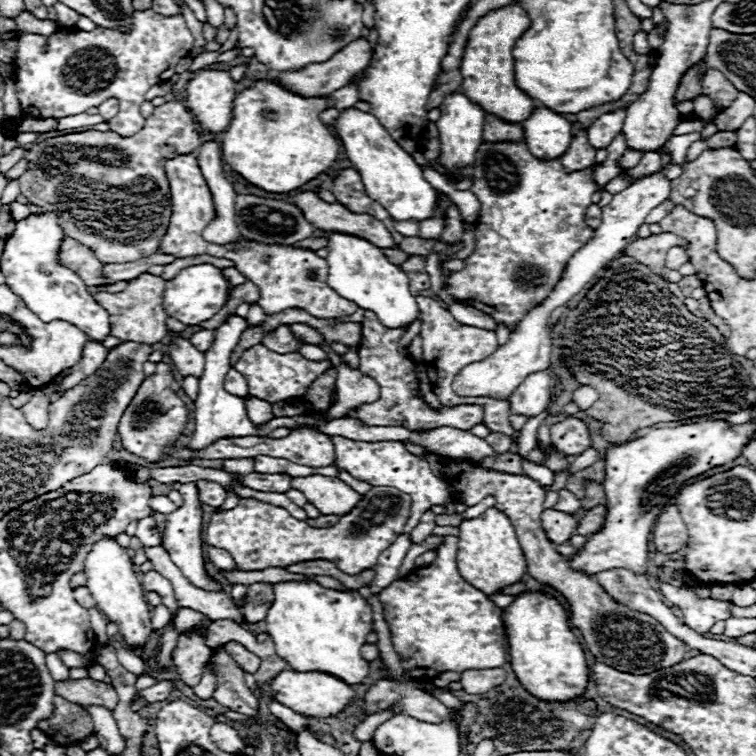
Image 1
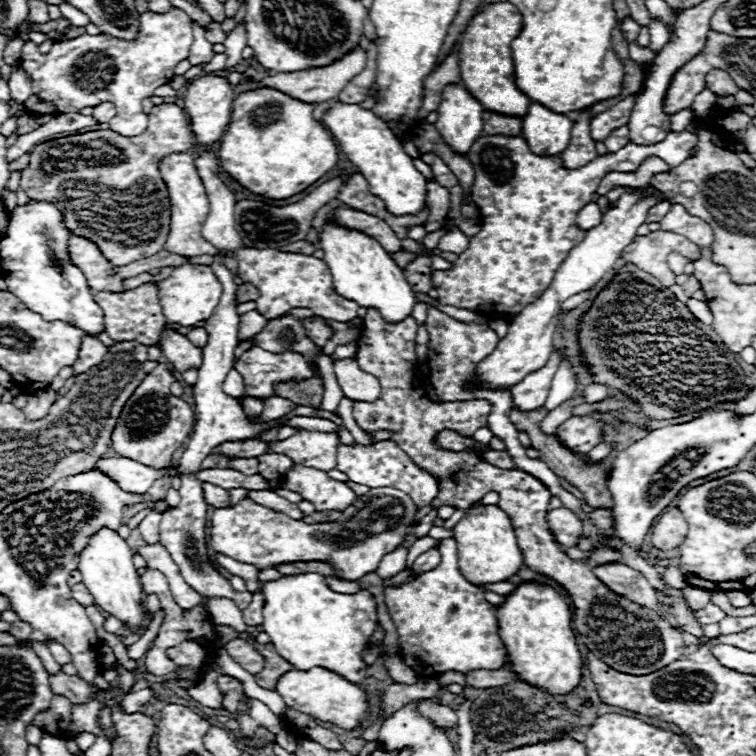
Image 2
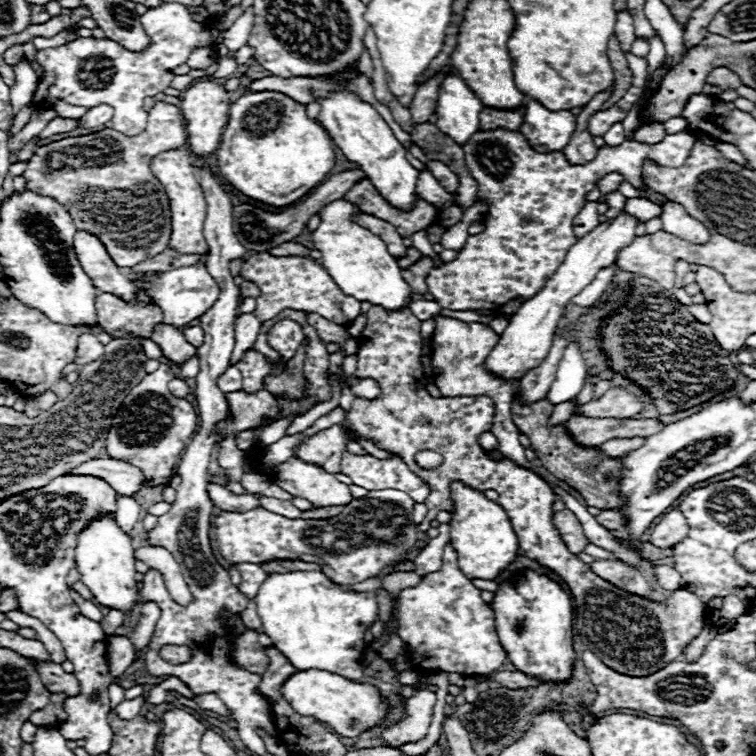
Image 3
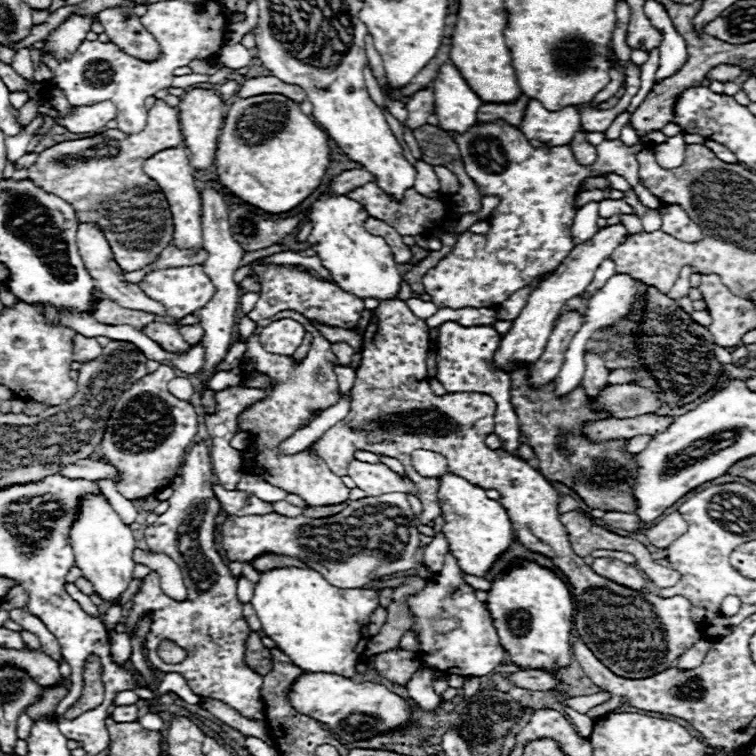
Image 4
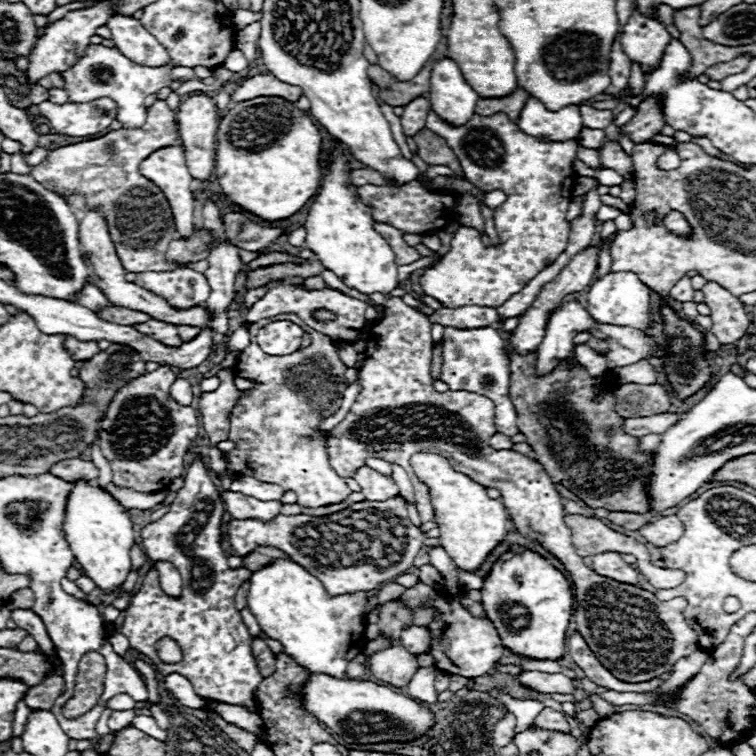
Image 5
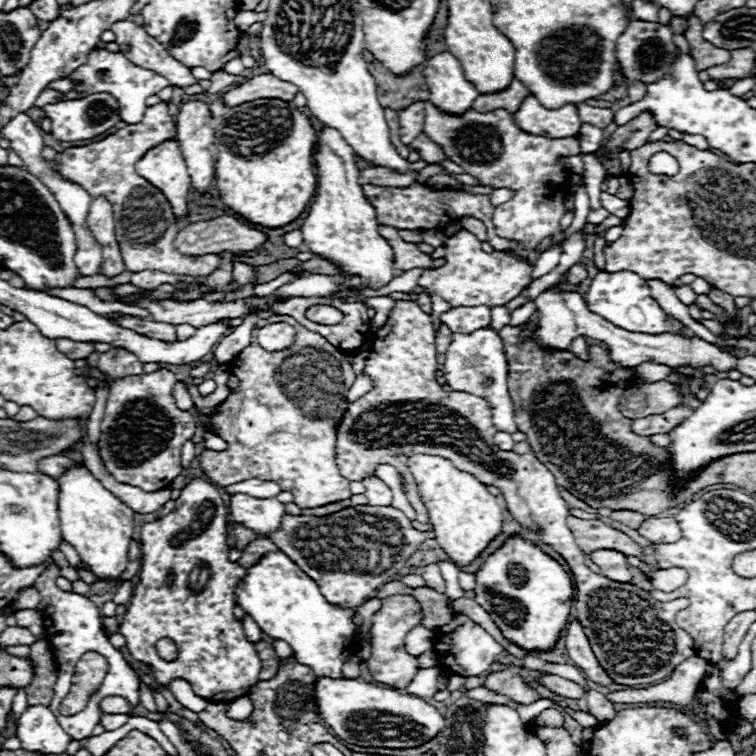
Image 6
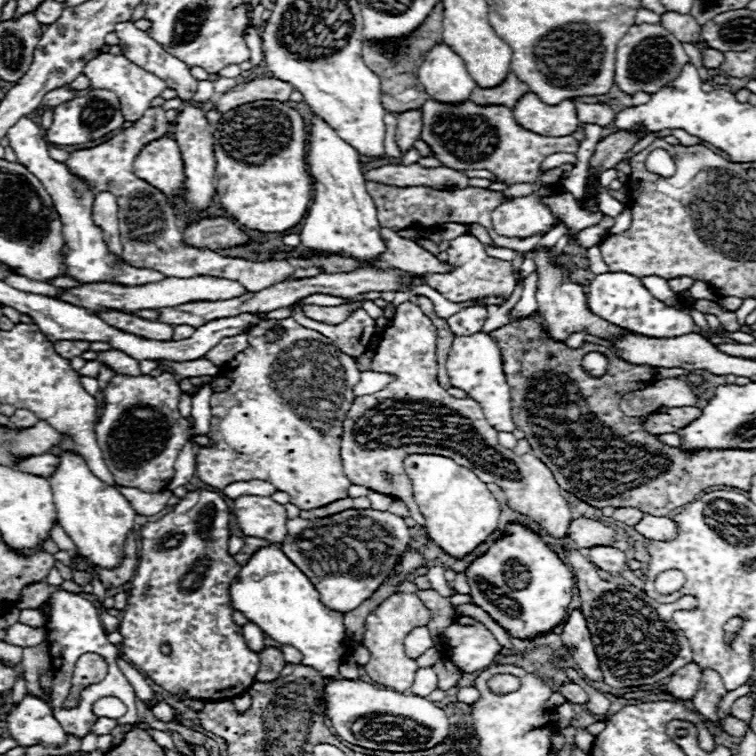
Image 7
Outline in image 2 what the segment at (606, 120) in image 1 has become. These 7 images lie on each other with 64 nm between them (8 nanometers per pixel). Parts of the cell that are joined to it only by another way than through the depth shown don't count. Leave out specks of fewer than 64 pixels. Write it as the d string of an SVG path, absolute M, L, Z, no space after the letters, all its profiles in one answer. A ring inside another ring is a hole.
M634 96L630 98L624 98L622 102L618 102L614 108L598 114L592 122L590 122L590 136L594 142L604 142L606 136L620 128L620 126L626 126L628 124L628 118L630 118L630 110L634 106Z

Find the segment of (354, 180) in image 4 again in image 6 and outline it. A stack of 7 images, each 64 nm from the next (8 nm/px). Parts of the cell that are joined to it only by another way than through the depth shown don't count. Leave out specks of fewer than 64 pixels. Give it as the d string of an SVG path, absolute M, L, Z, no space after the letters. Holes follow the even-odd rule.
M368 168L360 170L360 184L376 184L376 186L408 186L416 180L414 174L398 174L390 168Z

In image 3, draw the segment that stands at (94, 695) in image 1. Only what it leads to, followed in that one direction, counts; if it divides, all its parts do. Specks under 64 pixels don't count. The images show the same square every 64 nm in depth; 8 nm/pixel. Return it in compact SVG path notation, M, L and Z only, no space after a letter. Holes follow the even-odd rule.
M36 662L38 672L42 676L42 682L48 684L50 692L64 692L66 696L78 696L80 694L80 682L76 680L74 674L66 674L60 664L46 664L46 662Z

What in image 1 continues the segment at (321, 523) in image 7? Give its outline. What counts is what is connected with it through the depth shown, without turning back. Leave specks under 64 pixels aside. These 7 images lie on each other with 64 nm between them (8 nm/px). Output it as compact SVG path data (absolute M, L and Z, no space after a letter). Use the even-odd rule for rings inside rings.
M372 486L364 494L364 498L356 504L356 508L352 512L348 512L346 516L342 516L336 526L332 526L332 528L312 528L310 524L292 518L290 512L280 508L280 506L266 504L266 502L256 500L256 498L242 498L236 508L212 514L210 526L206 528L206 534L204 534L204 542L230 552L230 556L236 560L238 570L242 570L242 572L266 570L266 568L276 568L276 566L286 568L288 564L296 564L300 560L324 558L324 560L334 560L338 564L338 568L346 574L358 574L366 568L374 568L376 558L398 538L398 534L402 534L402 528L404 528L404 524L410 516L410 504L412 504L412 498L408 494L394 492L394 490L390 492L390 488Z

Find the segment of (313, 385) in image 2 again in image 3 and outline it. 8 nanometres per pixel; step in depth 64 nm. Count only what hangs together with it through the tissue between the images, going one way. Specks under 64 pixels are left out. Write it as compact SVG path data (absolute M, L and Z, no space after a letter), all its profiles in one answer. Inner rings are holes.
M304 346L298 348L294 358L294 372L282 374L282 376L266 376L264 384L266 390L274 396L286 396L290 400L302 398L306 392L306 380L302 376L302 360L304 360Z

